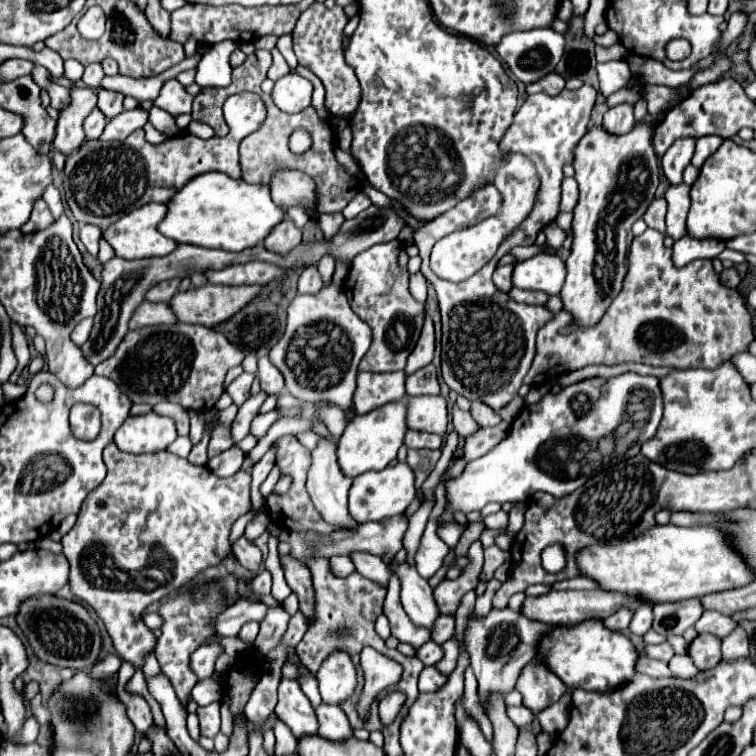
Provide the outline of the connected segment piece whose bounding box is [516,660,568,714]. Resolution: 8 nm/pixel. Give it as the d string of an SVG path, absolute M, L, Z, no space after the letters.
M532 660L522 670L516 690L522 694L524 706L528 706L536 714L544 710L544 706L558 702L568 688L548 666L544 666L544 662Z

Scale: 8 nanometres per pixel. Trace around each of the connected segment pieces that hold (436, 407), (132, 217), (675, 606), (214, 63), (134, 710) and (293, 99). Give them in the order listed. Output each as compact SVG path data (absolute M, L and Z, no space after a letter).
M410 396L408 398L408 428L446 436L448 412L442 396Z
M146 204L142 208L132 210L124 218L120 218L114 226L110 226L110 230L104 232L104 238L112 244L112 248L116 250L116 256L122 256L122 258L128 258L128 260L168 256L172 250L176 250L178 244L172 242L172 238L166 238L164 234L158 232L158 224L160 224L160 220L164 220L166 214L168 214L166 204Z
M682 600L682 602L666 602L654 606L654 630L662 636L680 636L690 626L698 622L702 616L700 600Z
M224 40L212 45L204 52L202 60L197 65L196 82L201 87L225 87L230 84L229 58L239 47L238 42Z
M118 682L118 698L126 708L128 718L132 720L132 724L136 726L136 730L142 734L144 730L148 730L148 726L154 724L152 714L150 714L150 706L146 704L146 700L138 694L130 694L124 690L124 684Z
M290 72L274 84L272 100L282 112L300 112L310 106L312 100L312 82L302 78L298 72Z

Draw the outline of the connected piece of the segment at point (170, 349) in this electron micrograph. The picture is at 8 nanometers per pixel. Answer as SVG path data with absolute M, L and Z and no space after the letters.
M202 324L146 326L130 330L108 362L96 366L96 374L114 380L132 402L176 402L186 410L208 412L222 394L222 382L232 366L244 360L242 350L226 340L222 332Z

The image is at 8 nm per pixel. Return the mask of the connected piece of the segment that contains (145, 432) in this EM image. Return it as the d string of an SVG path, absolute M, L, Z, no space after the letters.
M150 412L144 416L128 416L126 422L116 430L114 442L122 452L142 454L166 450L176 436L178 432L172 418Z

